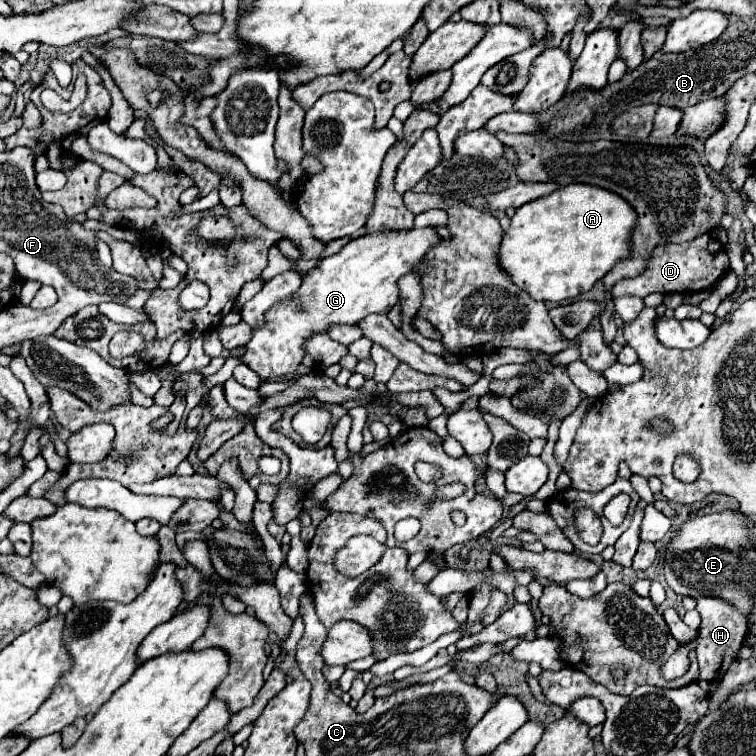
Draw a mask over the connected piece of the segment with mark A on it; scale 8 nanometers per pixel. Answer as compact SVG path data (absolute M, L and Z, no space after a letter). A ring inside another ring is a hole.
M570 184L570 186L562 186L560 190L552 192L552 196L544 196L540 200L534 200L534 202L528 202L524 206L520 206L516 210L516 214L512 216L510 220L510 228L502 234L502 242L500 242L500 248L498 248L498 266L512 278L512 282L524 292L530 294L530 298L534 300L542 300L542 302L560 302L560 300L566 300L566 298L574 298L582 292L588 292L596 280L602 280L606 272L610 272L610 268L628 256L630 252L630 234L632 234L632 226L636 224L636 214L628 208L626 200L620 200L620 196L616 196L614 192L604 192L604 188L592 188L590 184Z

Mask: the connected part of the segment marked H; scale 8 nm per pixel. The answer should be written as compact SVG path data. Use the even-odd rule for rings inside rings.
M702 596L698 600L696 610L702 616L702 624L698 630L698 638L692 644L698 654L700 678L706 682L718 682L728 670L728 666L732 664L732 660L736 660L738 656L738 650L744 642L744 634L748 630L748 618L736 606L732 606L732 602L722 600L722 598L712 598L712 596ZM704 612L714 612L714 614L704 614ZM722 658L724 662L720 662ZM720 666L724 666L724 672L720 672Z

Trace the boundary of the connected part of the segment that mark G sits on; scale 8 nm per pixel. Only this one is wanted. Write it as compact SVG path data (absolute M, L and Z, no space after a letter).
M412 228L408 232L382 232L382 234L366 234L350 240L338 254L320 260L316 268L312 268L304 278L302 286L294 292L294 302L282 302L272 306L266 312L264 326L252 330L252 340L244 346L244 356L240 360L254 370L262 380L280 378L286 374L294 374L304 358L304 342L314 334L328 332L334 324L350 324L356 326L368 314L388 314L390 308L398 302L396 280L402 274L408 274L416 264L420 264L432 244L438 244L440 236L434 228Z

